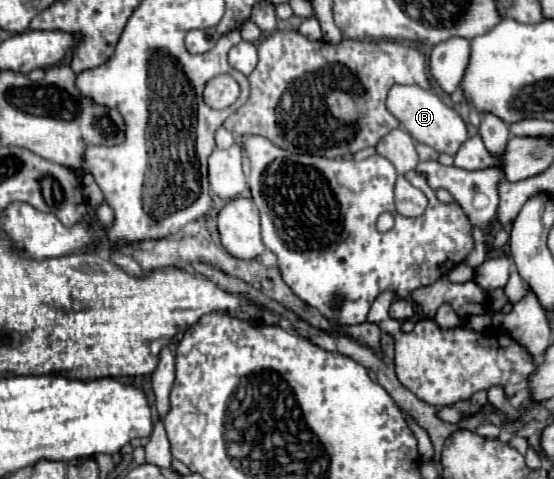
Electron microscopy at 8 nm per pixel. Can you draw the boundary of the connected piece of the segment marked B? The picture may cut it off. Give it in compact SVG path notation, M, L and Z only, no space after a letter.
M394 85L388 91L386 107L416 141L430 145L438 153L454 155L458 147L468 139L468 131L460 115L452 107L444 105L432 91L422 89L418 85Z

